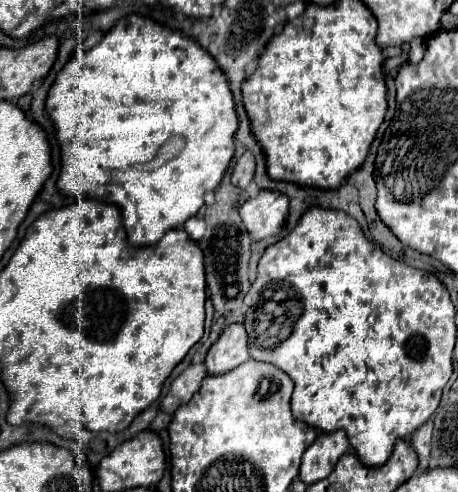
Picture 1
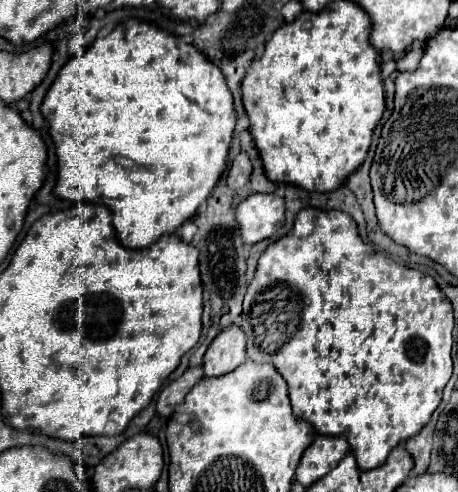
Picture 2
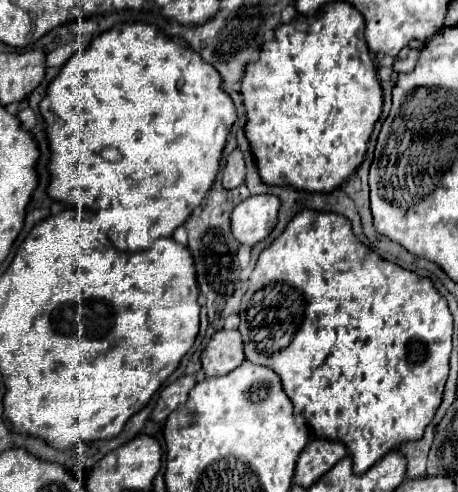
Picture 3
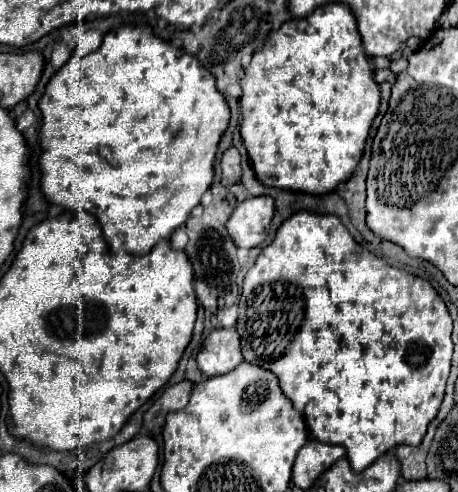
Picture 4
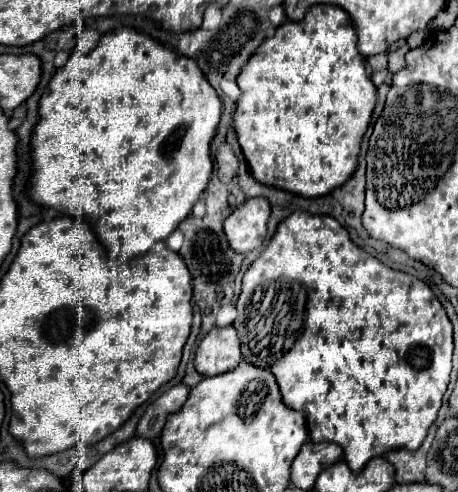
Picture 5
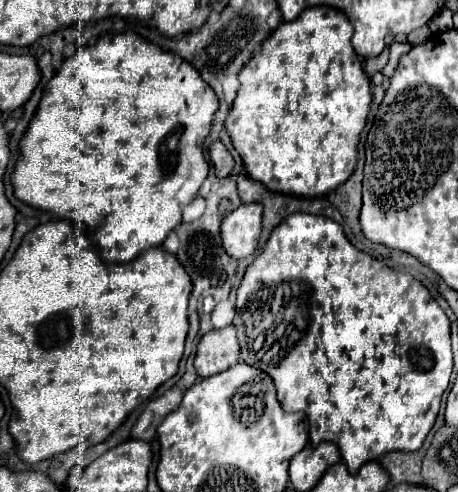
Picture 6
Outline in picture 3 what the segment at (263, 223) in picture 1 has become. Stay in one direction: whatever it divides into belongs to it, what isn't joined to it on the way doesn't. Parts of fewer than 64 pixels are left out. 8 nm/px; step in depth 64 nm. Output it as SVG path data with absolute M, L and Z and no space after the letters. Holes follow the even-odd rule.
M272 194L250 196L244 202L240 202L230 218L234 238L242 246L254 246L262 242L276 226L278 208L280 200Z

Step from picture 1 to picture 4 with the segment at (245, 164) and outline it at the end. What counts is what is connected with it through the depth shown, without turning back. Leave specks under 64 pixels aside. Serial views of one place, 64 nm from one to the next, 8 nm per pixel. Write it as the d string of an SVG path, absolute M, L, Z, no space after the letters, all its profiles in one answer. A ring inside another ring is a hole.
M228 148L222 154L220 168L222 168L222 184L224 186L232 186L232 184L236 184L240 180L242 168L240 168L240 154L238 154L236 148Z

